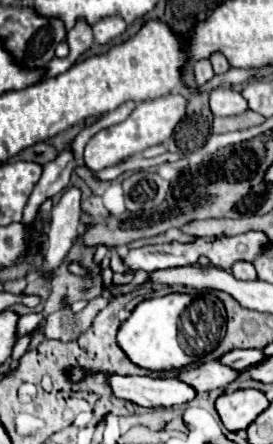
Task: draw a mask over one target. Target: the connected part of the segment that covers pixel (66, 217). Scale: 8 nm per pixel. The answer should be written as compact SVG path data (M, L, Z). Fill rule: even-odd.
M70 188L64 192L60 202L54 204L52 208L52 218L48 226L48 246L44 250L44 260L46 260L46 272L50 268L58 268L68 250L72 248L76 236L78 236L78 226L80 226L80 190Z

